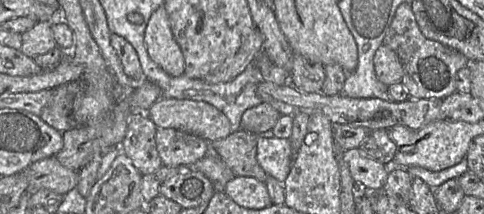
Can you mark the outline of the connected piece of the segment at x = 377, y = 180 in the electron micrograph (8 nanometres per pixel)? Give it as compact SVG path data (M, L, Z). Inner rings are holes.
M358 148L341 151L340 158L348 165L354 181L370 190L383 190L388 174L393 170L363 155Z

